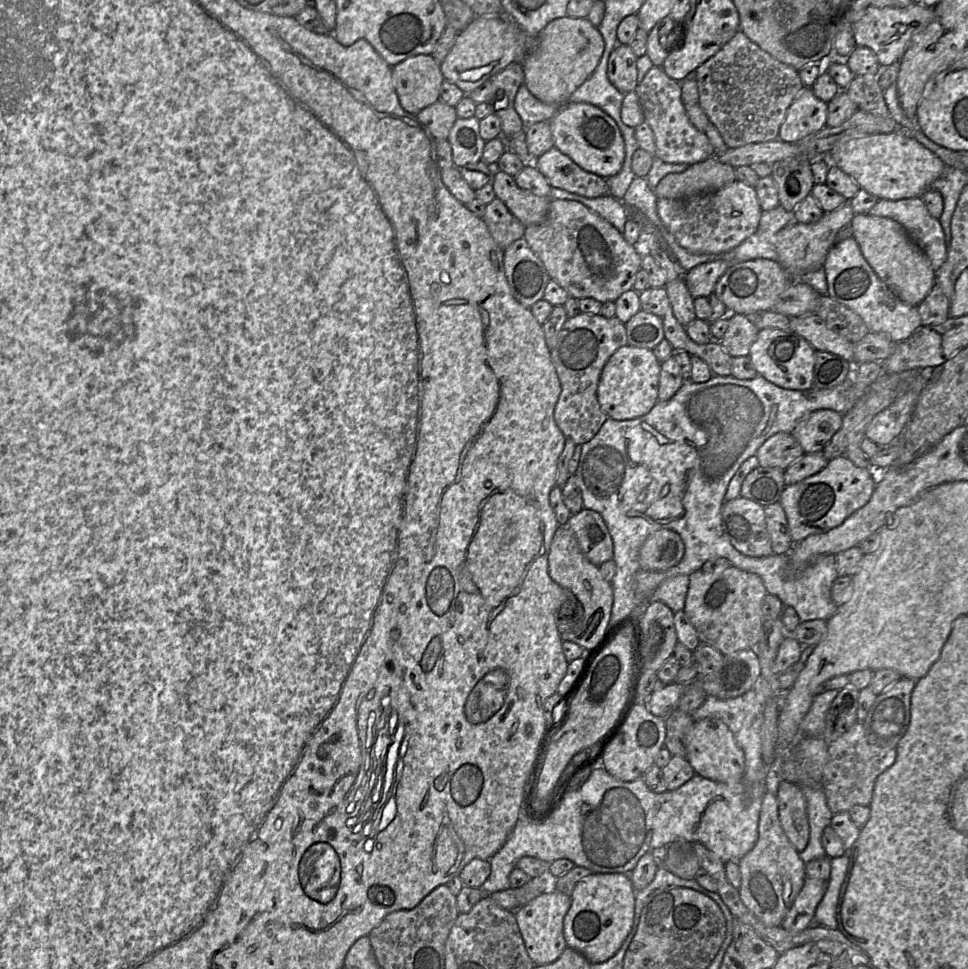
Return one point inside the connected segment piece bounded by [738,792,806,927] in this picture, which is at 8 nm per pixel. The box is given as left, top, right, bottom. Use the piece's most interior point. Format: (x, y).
(772, 874)

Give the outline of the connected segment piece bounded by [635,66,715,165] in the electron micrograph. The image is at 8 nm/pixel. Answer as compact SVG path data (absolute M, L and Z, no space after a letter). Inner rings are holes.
M653 66L638 83L636 93L644 119L649 124L655 138L658 157L666 163L694 164L714 156L714 148L707 136L697 130L689 121L681 97L681 83L670 78L661 66Z

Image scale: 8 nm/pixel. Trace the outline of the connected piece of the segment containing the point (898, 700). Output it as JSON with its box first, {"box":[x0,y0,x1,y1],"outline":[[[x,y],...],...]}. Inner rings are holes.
{"box":[863,677,916,748],"outline":[[[901,677],[877,695],[863,722],[869,742],[896,748],[910,723],[911,694],[916,681]]]}

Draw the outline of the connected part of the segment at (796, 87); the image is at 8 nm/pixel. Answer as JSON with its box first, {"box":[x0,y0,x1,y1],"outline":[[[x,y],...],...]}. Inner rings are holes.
{"box":[695,30,804,148],"outline":[[[740,30],[695,71],[698,105],[729,148],[777,139],[788,108],[804,88],[798,70],[773,58]]]}

